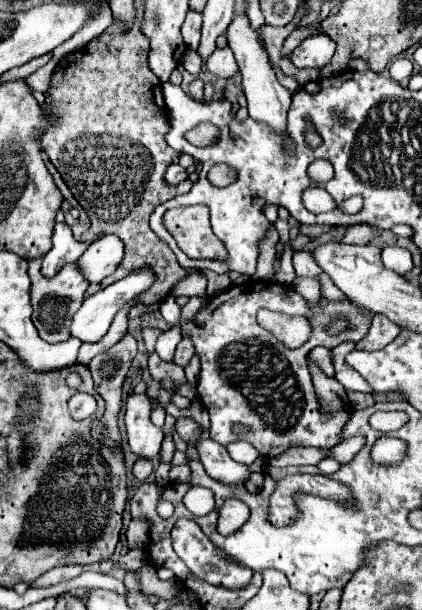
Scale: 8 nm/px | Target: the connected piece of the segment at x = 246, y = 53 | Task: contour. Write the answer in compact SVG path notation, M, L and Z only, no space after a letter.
M234 16L232 24L226 30L226 38L228 38L228 44L234 52L234 56L236 56L238 68L242 72L242 88L244 88L244 94L248 100L250 118L262 120L262 122L270 124L276 132L282 132L286 128L286 114L290 108L290 96L292 94L278 84L276 74L268 64L266 48L256 40L256 34L252 32L248 18L246 16Z

